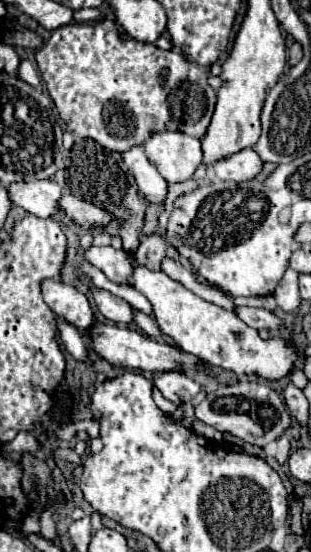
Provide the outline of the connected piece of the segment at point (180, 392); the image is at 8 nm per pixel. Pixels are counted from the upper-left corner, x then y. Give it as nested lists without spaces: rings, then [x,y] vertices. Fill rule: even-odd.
[[[174,371],[158,373],[154,377],[154,383],[162,391],[162,395],[176,405],[188,403],[200,391],[200,385],[196,381],[192,381],[184,373],[174,373]]]

